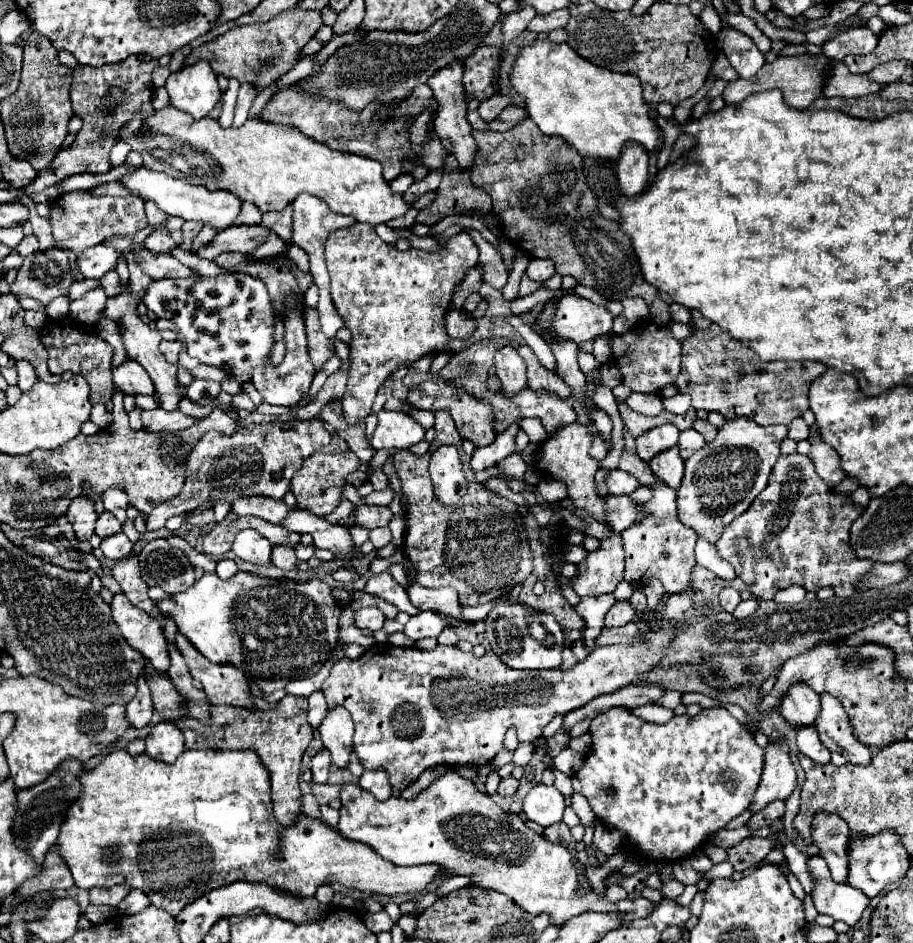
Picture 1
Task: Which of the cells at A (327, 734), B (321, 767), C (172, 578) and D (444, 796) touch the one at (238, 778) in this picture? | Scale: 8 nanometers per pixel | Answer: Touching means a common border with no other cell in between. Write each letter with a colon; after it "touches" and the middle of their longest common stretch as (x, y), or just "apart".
A: apart
B: apart
C: apart
D: touches (382, 856)

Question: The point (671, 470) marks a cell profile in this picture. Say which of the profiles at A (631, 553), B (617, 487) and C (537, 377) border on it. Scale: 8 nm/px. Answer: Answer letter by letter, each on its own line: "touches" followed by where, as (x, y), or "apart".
A: touches (659, 478)
B: apart
C: apart

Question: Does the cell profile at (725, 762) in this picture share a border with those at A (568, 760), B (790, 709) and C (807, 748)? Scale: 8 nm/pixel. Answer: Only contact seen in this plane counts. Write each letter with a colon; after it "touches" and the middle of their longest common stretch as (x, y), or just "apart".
A: touches (580, 767)
B: apart
C: apart

